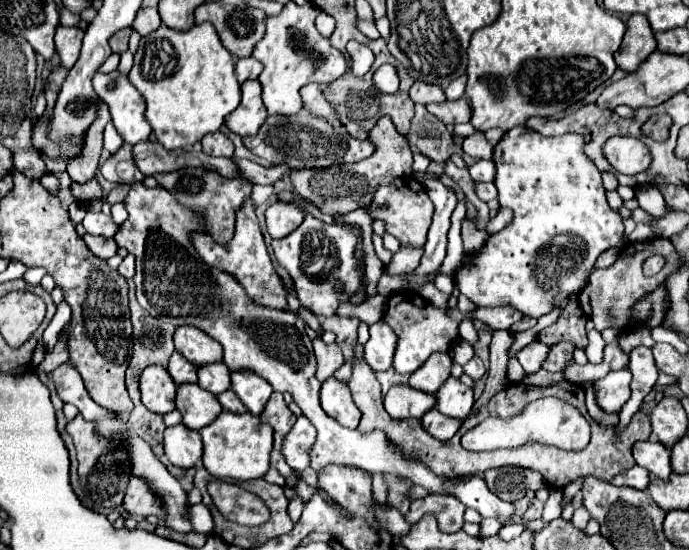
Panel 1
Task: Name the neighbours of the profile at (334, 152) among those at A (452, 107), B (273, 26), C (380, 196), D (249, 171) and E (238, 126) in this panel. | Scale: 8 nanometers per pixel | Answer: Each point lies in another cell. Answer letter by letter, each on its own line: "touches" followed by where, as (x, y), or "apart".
A: apart
B: touches (285, 115)
C: apart
D: touches (284, 163)
E: touches (258, 130)

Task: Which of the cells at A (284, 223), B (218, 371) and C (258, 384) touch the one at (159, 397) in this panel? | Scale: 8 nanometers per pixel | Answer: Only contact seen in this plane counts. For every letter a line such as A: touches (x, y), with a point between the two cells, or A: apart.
A: apart
B: apart
C: apart

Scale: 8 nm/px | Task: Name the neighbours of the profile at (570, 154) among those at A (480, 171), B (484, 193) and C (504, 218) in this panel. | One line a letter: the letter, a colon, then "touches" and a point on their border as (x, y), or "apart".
A: touches (495, 169)
B: touches (495, 188)
C: touches (509, 223)

